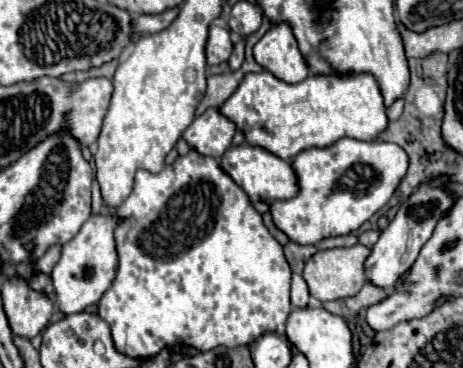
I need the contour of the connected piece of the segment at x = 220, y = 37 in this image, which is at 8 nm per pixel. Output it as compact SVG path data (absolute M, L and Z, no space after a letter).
M215 20L209 26L209 38L205 46L205 56L207 56L207 66L215 66L221 62L227 62L233 50L233 42L229 38L229 28L221 26L219 20Z

